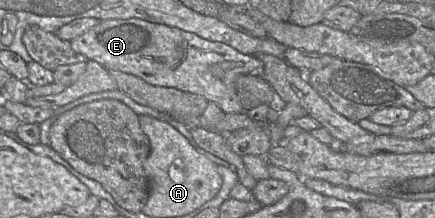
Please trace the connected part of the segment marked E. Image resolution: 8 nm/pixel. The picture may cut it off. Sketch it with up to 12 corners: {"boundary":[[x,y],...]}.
{"boundary":[[137,18],[71,40],[108,71],[244,111],[259,57]]}

